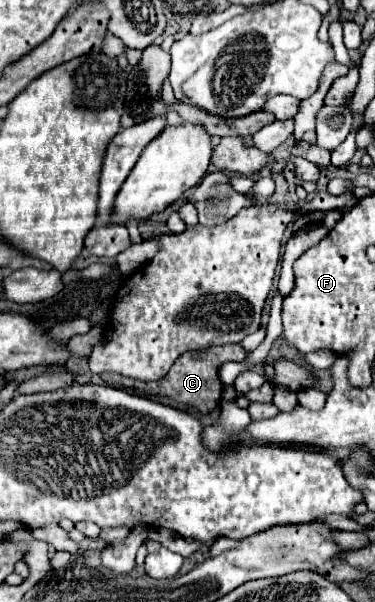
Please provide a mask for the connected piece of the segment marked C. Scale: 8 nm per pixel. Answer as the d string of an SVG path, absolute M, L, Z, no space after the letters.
M229 344L229 346L215 346L215 348L207 348L205 350L207 354L203 358L197 358L193 356L193 352L185 352L181 358L177 358L177 362L171 366L169 374L165 374L165 378L157 380L157 382L141 382L141 380L131 380L127 376L121 376L121 374L101 374L101 378L105 380L105 384L109 386L115 386L115 388L133 388L137 392L149 392L149 396L157 396L157 398L169 398L173 402L179 402L179 404L185 404L185 406L193 406L197 408L201 414L209 414L217 408L219 404L219 398L221 398L221 382L219 382L219 376L217 376L217 370L223 362L229 362L229 360L243 360L245 358L245 352L239 344Z

